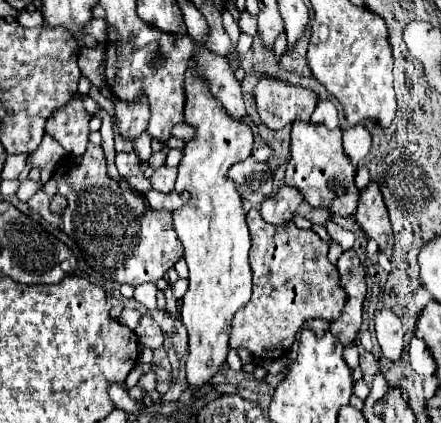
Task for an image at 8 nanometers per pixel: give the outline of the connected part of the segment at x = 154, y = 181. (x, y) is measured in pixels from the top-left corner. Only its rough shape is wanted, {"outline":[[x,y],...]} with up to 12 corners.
{"outline":[[177,168],[153,172],[151,186],[157,192],[171,192]]}

